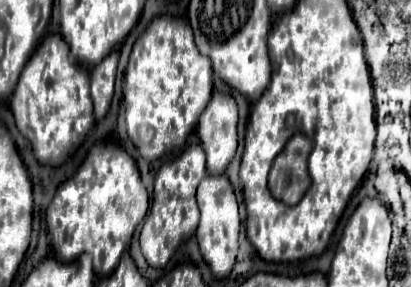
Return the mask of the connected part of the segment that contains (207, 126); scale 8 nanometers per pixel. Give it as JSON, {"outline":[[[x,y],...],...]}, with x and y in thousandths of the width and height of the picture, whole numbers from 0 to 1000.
{"outline":[[[521,321],[482,425],[482,474],[487,474],[491,516],[501,530],[501,585],[511,606],[545,606],[555,564],[569,551],[574,509],[579,509],[574,432],[579,432],[579,369],[574,369],[569,341],[560,328]]]}

